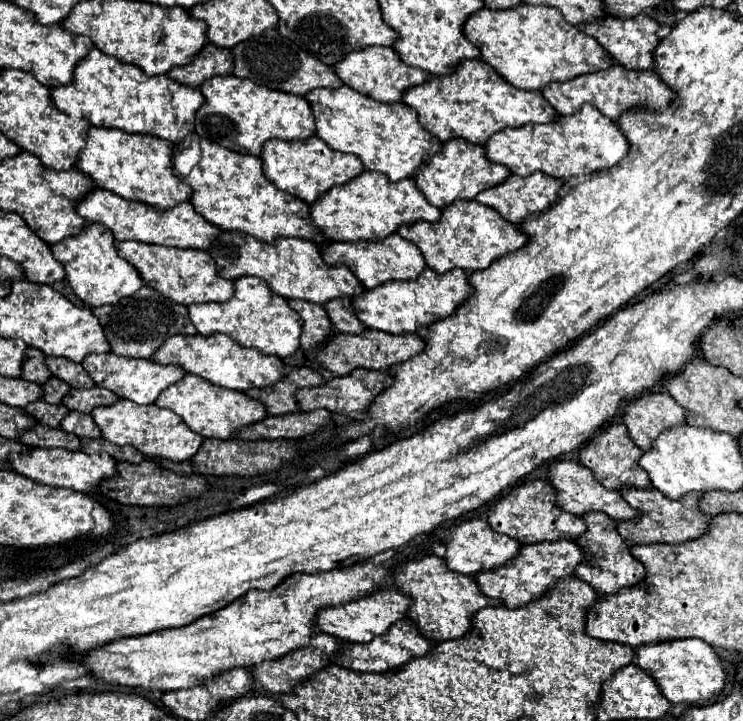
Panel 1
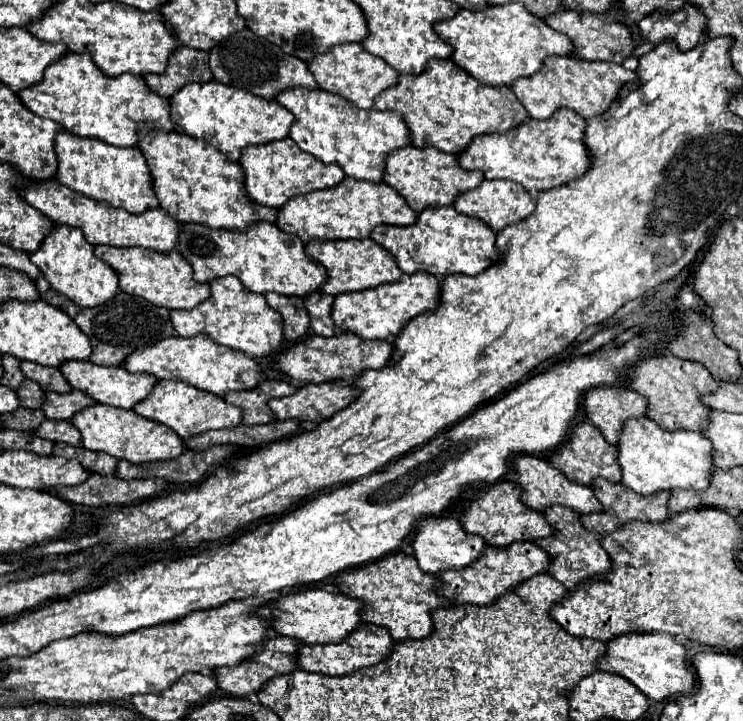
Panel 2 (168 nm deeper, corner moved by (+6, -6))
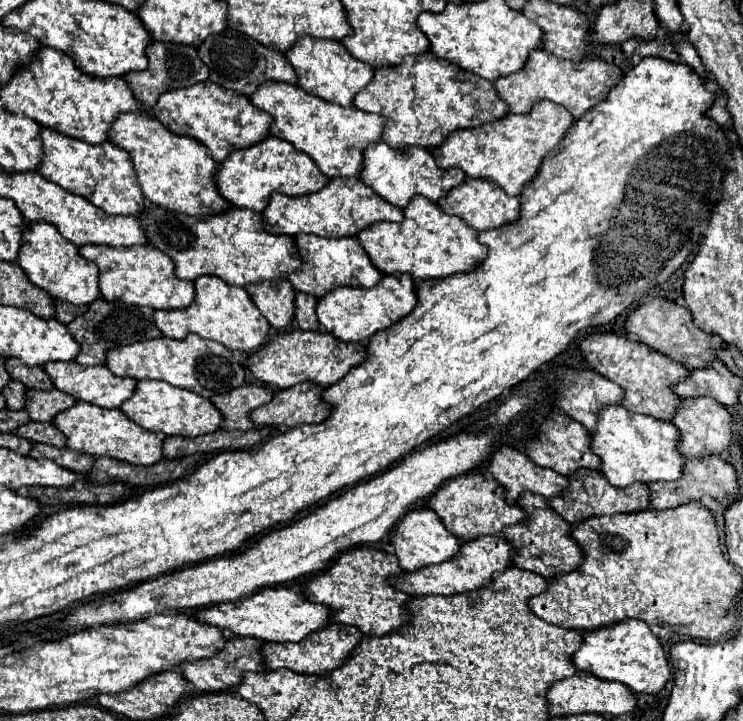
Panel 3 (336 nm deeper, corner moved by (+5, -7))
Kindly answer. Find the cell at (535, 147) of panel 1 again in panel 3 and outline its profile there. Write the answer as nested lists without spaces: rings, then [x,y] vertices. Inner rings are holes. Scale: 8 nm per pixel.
[[[539,101],[525,115],[505,115],[491,123],[457,129],[447,139],[431,149],[435,163],[441,169],[459,167],[467,177],[487,179],[499,185],[507,195],[519,195],[521,189],[535,177],[543,157],[565,137],[565,131],[573,125],[573,117],[561,105],[551,101]]]

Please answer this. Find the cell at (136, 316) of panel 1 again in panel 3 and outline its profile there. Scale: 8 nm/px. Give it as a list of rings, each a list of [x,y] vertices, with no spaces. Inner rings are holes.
[[[103,299],[93,301],[85,315],[77,317],[67,325],[73,339],[81,345],[81,351],[75,361],[79,365],[103,365],[107,349],[115,345],[129,345],[135,341],[159,337],[161,331],[157,331],[153,323],[153,313],[155,311],[151,307],[125,307],[125,303],[105,303]]]

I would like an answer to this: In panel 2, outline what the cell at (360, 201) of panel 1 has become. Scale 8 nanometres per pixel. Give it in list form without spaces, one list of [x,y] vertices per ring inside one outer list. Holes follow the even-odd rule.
[[[344,178],[338,186],[316,190],[306,196],[296,196],[280,208],[276,226],[288,234],[298,234],[306,244],[312,240],[348,240],[348,238],[370,238],[372,230],[380,224],[408,226],[416,224],[416,212],[396,190],[384,182],[364,182],[356,178]]]

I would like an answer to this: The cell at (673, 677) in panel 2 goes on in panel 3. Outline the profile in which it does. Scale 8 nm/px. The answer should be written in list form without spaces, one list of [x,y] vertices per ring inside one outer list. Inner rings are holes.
[[[623,619],[619,623],[607,625],[607,627],[599,627],[593,631],[585,631],[583,633],[583,645],[571,655],[571,663],[587,673],[593,673],[605,681],[619,681],[623,685],[627,685],[629,689],[637,691],[637,693],[659,693],[667,679],[671,677],[671,669],[669,669],[669,661],[667,655],[659,643],[659,639],[649,631],[649,625],[645,621],[639,619]]]

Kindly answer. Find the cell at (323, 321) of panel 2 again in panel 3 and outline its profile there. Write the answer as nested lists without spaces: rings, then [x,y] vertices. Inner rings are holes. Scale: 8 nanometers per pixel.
[[[297,293],[295,295],[295,323],[299,329],[303,331],[317,331],[319,323],[317,323],[317,315],[315,315],[315,305],[317,299],[305,293]]]

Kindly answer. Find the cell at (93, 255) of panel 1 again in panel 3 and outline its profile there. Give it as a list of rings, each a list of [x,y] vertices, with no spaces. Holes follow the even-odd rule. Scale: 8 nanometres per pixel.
[[[29,223],[23,231],[23,243],[17,255],[19,267],[25,271],[27,279],[47,291],[53,299],[63,299],[73,305],[89,305],[101,297],[97,289],[97,265],[89,263],[79,255],[77,245],[69,243],[59,231],[49,223]]]

